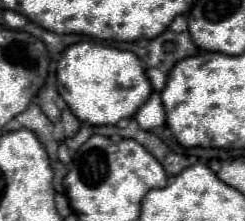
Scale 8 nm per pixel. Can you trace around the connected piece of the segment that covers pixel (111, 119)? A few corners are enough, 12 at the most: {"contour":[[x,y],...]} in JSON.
{"contour":[[63,51],[57,91],[91,125],[133,117],[153,93],[137,55]]}

